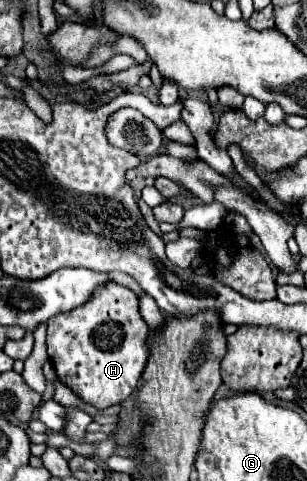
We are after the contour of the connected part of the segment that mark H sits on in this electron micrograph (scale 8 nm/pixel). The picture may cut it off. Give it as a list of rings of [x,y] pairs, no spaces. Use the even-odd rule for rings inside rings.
[[[116,282],[110,286],[102,286],[86,306],[78,306],[78,310],[70,310],[70,314],[58,314],[48,322],[48,358],[58,372],[58,378],[64,386],[68,386],[82,402],[106,410],[108,406],[124,402],[138,386],[144,366],[148,362],[148,324],[138,312],[138,296]]]

